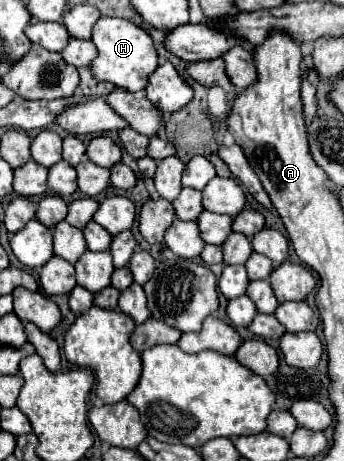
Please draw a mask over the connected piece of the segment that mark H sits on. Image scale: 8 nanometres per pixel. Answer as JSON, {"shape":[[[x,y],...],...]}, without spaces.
{"shape":[[[102,17],[94,25],[92,43],[98,49],[98,57],[92,63],[92,73],[100,81],[110,81],[112,85],[126,89],[130,93],[142,91],[148,85],[148,77],[158,69],[158,53],[154,49],[152,37],[128,19]]]}

